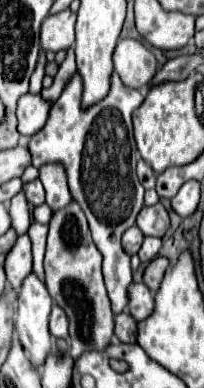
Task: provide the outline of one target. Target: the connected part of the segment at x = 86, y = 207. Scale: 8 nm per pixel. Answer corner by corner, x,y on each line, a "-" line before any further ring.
76,72
66,82
60,98
52,104
46,126
30,138
28,146
36,168
46,162
64,164
72,198
84,210
92,238
104,256
102,272
114,314
124,312
128,306
128,286
132,284
130,256
122,250
120,238
136,224
136,216
144,208
144,186
136,176
138,150
132,132
132,112
142,104
142,100
144,96
138,90
126,88
114,72
108,96
90,108
82,108
82,76

